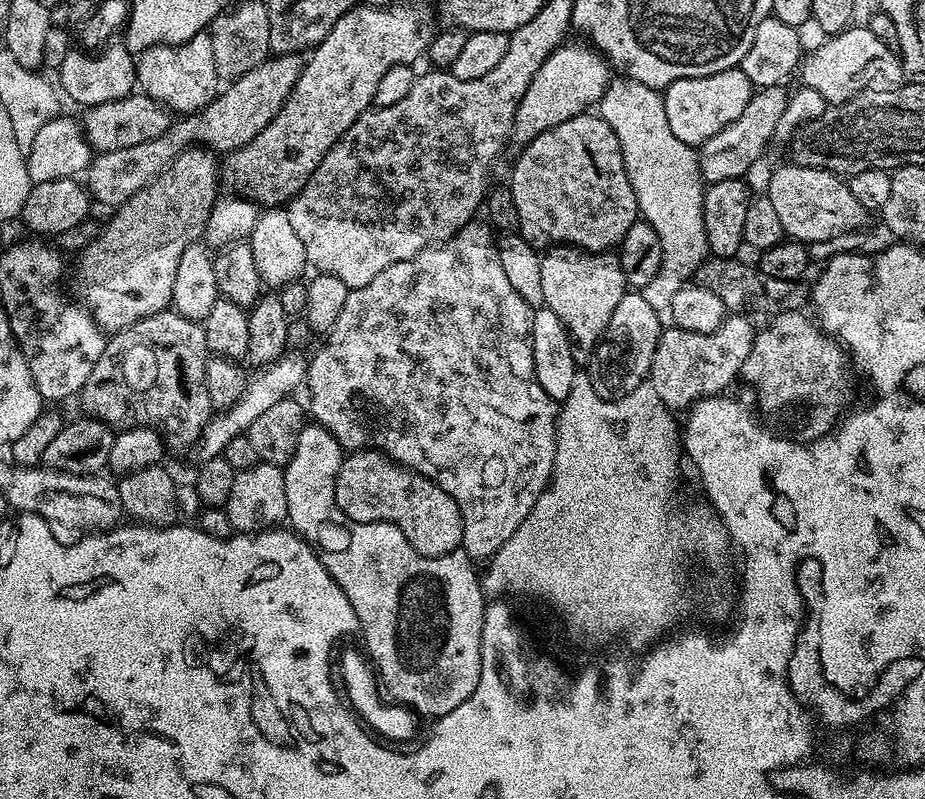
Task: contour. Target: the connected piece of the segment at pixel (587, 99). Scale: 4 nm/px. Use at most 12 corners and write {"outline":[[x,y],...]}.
{"outline":[[565,43],[542,62],[514,113],[527,142],[587,113],[609,61]]}

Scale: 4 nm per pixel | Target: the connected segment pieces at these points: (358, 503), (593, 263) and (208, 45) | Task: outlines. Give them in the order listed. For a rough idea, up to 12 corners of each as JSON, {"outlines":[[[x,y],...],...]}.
{"outlines":[[[380,449],[341,461],[336,507],[392,523],[426,557],[464,539],[461,508]],[[553,246],[544,304],[591,353],[630,288],[619,255]],[[212,37],[154,44],[136,60],[143,95],[176,114],[217,95]]]}

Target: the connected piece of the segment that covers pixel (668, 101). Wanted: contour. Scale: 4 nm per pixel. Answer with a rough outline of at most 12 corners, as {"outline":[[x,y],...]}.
{"outline":[[737,66],[675,80],[670,128],[702,146],[744,113],[754,85]]}

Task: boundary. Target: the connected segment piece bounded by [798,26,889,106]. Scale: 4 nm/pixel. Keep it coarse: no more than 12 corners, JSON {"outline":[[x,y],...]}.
{"outline":[[849,26],[803,57],[803,85],[829,105],[869,91],[870,57],[889,51]]}

